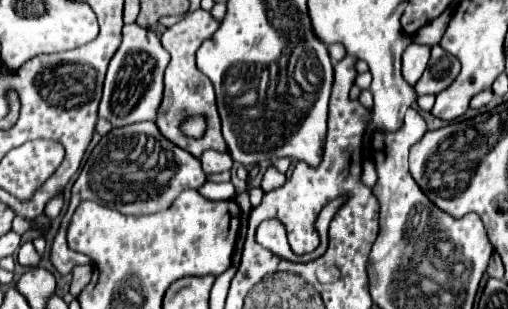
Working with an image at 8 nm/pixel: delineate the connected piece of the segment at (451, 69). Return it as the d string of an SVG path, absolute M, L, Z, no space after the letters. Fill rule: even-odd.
M432 46L430 64L422 74L422 78L418 80L418 84L414 86L414 90L418 96L424 94L436 96L442 90L446 90L446 86L450 86L458 74L460 74L458 58L442 50L442 46Z

